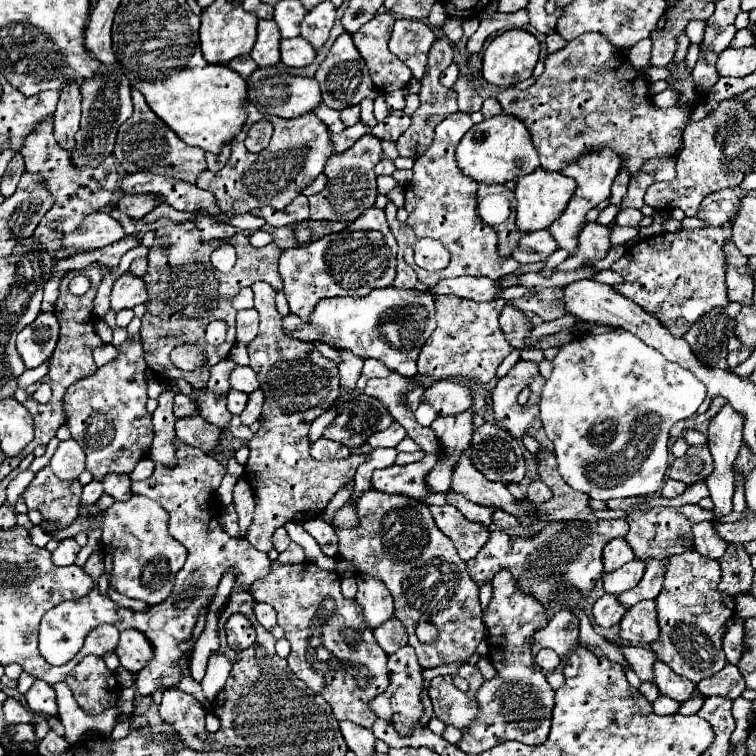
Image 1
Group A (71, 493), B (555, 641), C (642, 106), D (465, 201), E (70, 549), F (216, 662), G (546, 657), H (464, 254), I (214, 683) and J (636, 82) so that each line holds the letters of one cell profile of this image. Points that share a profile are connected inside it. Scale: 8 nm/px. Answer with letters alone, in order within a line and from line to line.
A
B
C J
D H
E
F I
G

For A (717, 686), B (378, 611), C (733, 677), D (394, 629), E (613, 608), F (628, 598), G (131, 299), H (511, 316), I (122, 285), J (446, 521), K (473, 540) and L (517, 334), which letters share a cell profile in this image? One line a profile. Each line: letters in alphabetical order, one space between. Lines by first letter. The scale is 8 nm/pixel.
A C
B
D
E
F
G I
H L
J K

